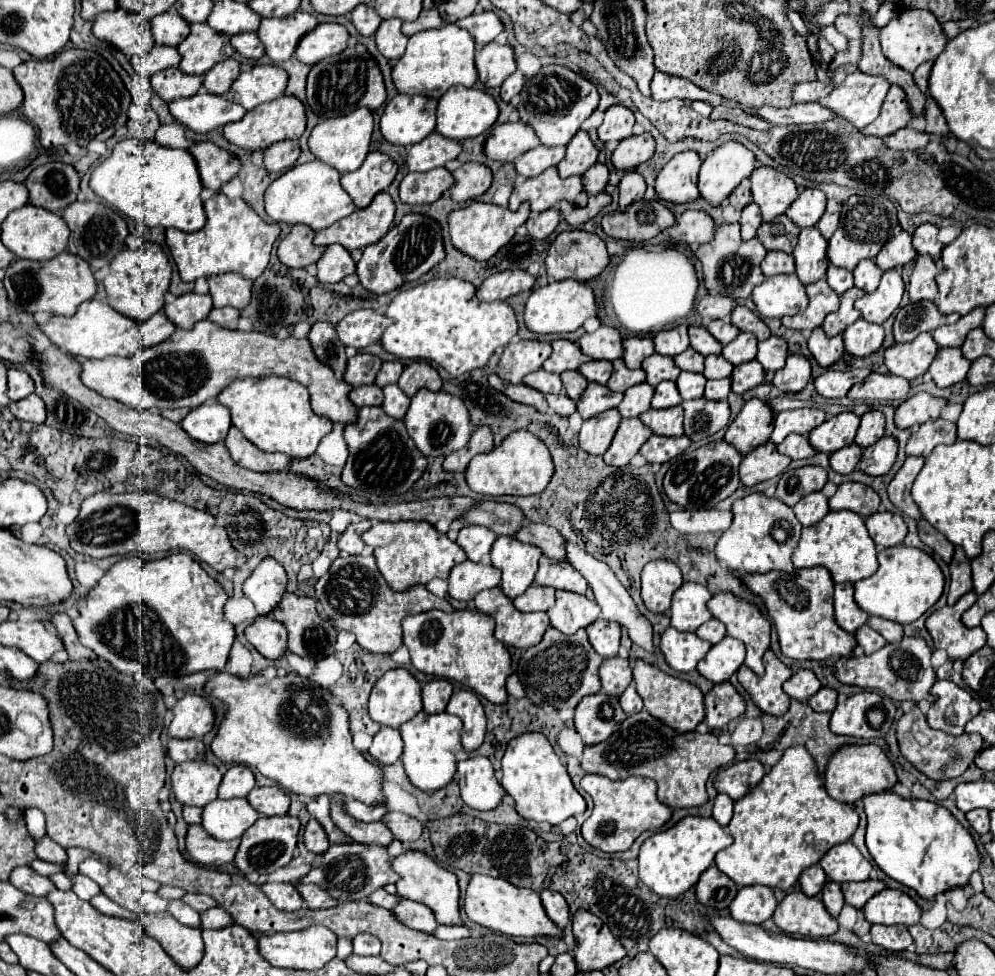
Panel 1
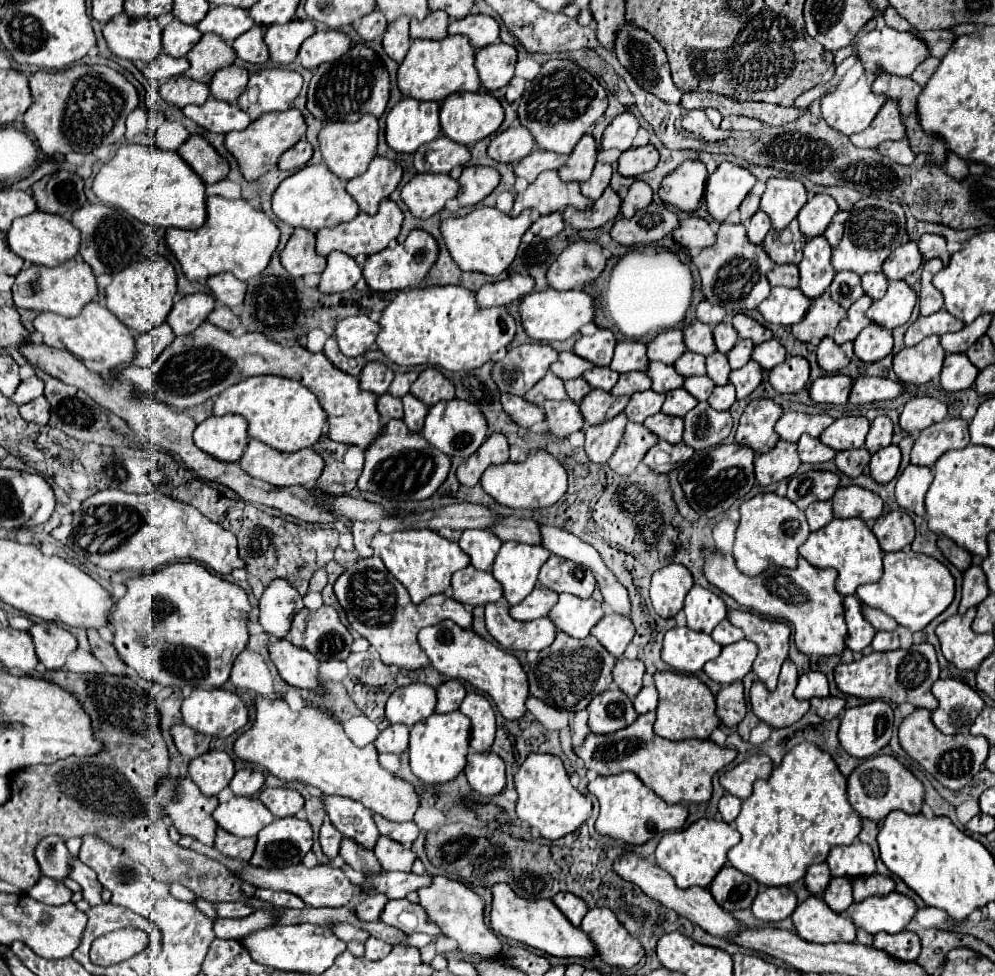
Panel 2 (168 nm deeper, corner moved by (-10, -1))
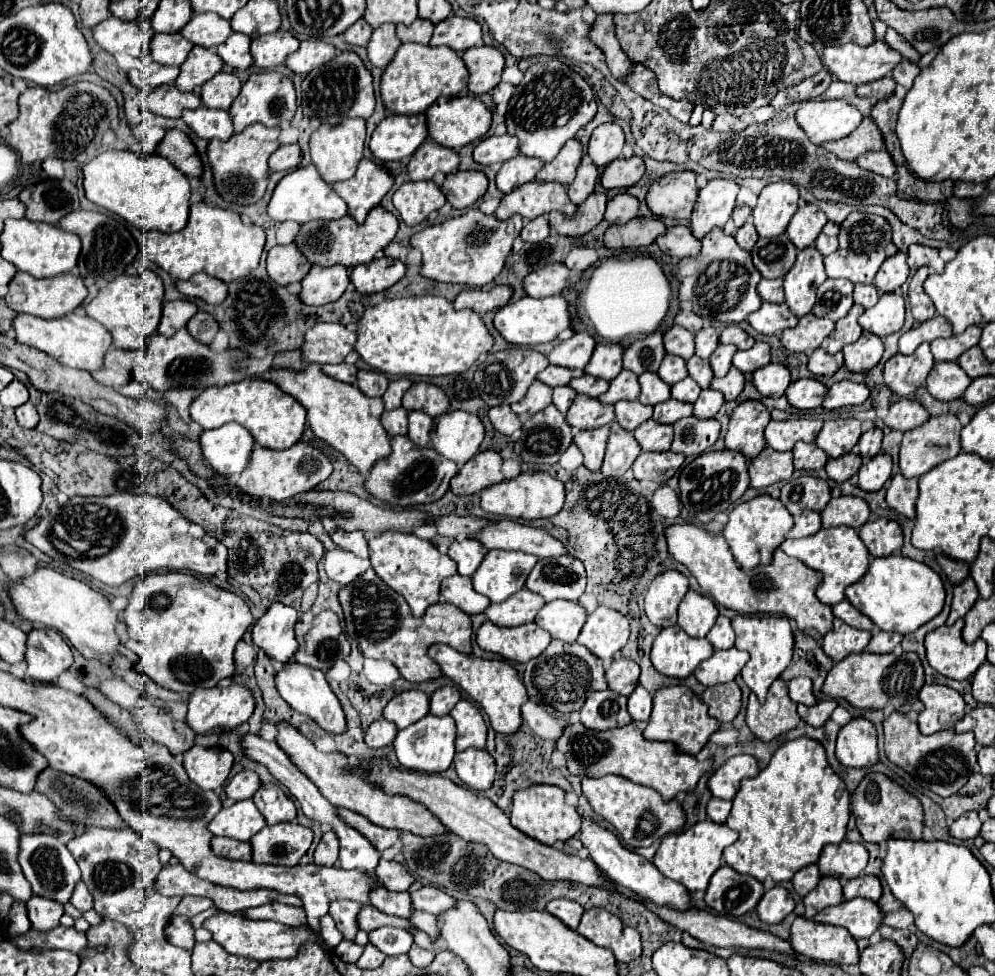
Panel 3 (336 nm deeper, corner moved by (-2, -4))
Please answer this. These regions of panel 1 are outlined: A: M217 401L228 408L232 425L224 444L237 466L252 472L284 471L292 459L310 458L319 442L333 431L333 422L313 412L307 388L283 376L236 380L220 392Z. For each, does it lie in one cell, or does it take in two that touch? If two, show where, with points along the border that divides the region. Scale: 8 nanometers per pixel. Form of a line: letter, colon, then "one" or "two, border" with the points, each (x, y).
A: two, border (232, 425), (248, 440), (264, 451), (276, 451), (292, 458)

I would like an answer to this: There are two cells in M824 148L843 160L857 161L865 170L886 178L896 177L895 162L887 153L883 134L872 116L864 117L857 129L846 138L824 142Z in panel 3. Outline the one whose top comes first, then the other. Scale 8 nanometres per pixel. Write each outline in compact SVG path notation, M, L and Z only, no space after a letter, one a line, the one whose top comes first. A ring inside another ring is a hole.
M867 116L849 136L824 142L824 148L843 160L857 161L864 152L885 149L885 140L873 117Z
M887 149L868 151L857 158L857 164L865 170L871 170L886 178L896 177L897 168Z

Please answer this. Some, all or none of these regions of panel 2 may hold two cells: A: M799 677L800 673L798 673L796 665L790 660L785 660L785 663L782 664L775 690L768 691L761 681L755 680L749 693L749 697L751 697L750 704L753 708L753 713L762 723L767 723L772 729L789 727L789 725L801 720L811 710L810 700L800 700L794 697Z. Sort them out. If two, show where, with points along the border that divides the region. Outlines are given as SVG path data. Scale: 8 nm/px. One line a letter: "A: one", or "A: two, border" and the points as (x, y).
A: one

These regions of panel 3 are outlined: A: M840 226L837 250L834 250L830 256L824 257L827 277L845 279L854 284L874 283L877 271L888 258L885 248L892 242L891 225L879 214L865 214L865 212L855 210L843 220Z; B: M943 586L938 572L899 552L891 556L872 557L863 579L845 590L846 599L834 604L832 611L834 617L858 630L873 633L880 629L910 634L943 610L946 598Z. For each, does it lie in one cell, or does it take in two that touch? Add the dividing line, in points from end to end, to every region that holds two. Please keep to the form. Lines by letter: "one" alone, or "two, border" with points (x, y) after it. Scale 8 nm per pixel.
A: one
B: two, border (846, 599), (867, 616), (876, 628)

